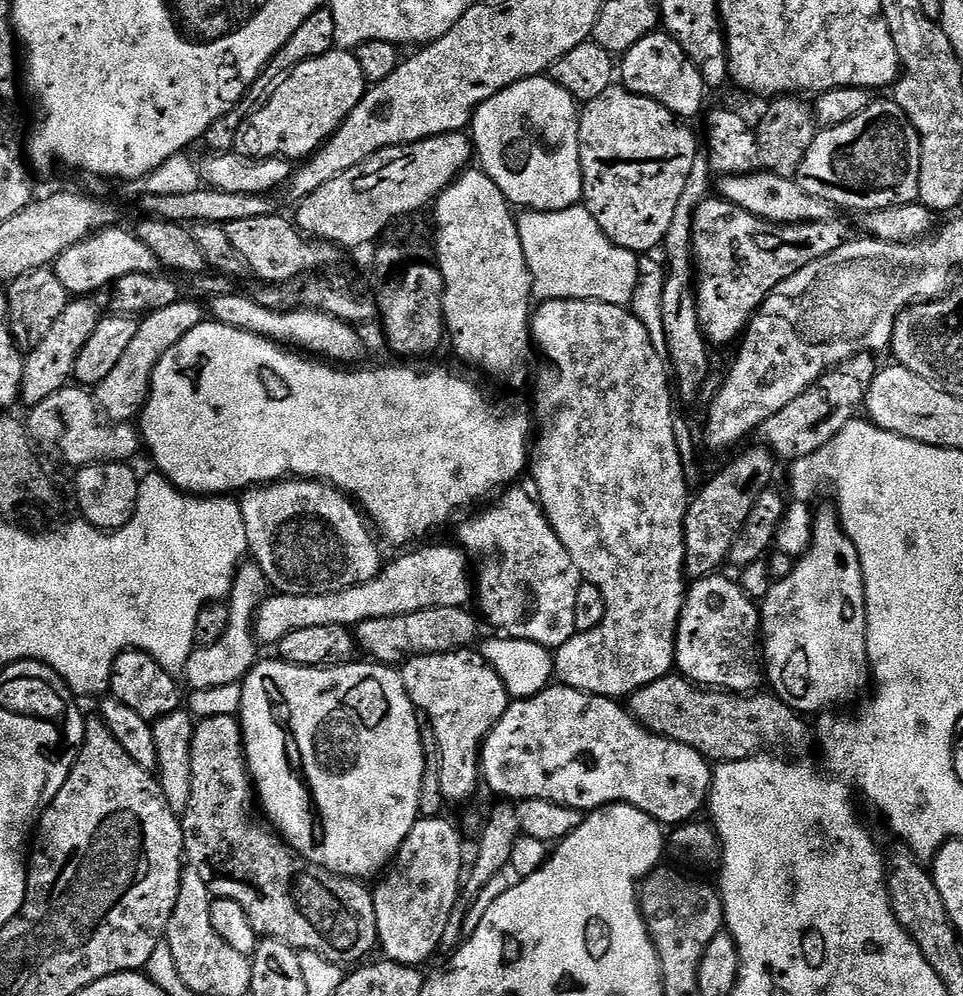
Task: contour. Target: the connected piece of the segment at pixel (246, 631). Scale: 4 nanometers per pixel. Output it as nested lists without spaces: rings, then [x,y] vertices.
[[[244,562],[241,563],[234,579],[232,582],[232,590],[230,595],[227,597],[226,603],[228,605],[228,609],[230,610],[230,626],[226,626],[226,634],[222,634],[222,638],[218,638],[218,642],[214,642],[210,646],[206,646],[205,648],[201,648],[199,646],[193,648],[192,653],[190,654],[190,658],[184,663],[184,667],[182,669],[183,679],[186,681],[188,679],[188,684],[192,688],[228,688],[233,684],[233,686],[239,685],[241,681],[243,681],[244,677],[247,676],[249,670],[251,670],[253,664],[257,663],[258,655],[256,656],[256,651],[258,651],[258,645],[256,642],[256,638],[254,635],[254,621],[256,618],[256,611],[260,609],[260,604],[265,600],[265,598],[269,595],[270,585],[267,580],[265,580],[264,575],[262,574],[262,570],[259,566],[257,566],[254,562]]]

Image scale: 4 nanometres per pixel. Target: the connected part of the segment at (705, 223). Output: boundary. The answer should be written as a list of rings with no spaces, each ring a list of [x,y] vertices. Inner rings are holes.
[[[709,198],[696,208],[692,219],[692,258],[694,261],[694,283],[698,322],[709,345],[728,344],[743,337],[748,324],[756,315],[762,301],[786,278],[802,270],[818,258],[826,258],[834,250],[848,243],[850,233],[839,218],[819,220],[813,224],[771,224],[758,218],[729,200]]]

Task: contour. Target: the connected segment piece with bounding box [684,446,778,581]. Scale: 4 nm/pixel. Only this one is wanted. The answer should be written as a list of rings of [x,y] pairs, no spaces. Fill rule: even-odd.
[[[767,446],[748,448],[741,456],[736,456],[708,485],[691,497],[684,523],[684,559],[685,573],[693,581],[701,580],[721,571],[730,554],[730,548],[742,530],[743,523],[750,515],[750,510],[763,492],[773,487],[772,479],[776,476],[777,457]],[[704,488],[704,489],[703,489]]]

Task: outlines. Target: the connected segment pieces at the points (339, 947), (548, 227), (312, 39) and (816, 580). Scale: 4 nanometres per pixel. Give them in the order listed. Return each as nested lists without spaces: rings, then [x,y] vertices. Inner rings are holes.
[[[235,715],[208,716],[196,724],[192,739],[190,778],[192,797],[184,824],[184,835],[188,837],[184,841],[184,851],[191,861],[190,867],[198,870],[202,882],[206,882],[213,897],[230,898],[230,902],[238,902],[238,906],[246,910],[250,926],[254,926],[257,937],[272,937],[295,950],[313,952],[335,964],[356,966],[368,958],[363,956],[370,955],[372,948],[374,952],[378,941],[372,892],[367,888],[369,885],[352,880],[349,876],[335,876],[325,868],[311,864],[309,860],[297,856],[292,847],[284,843],[271,827],[263,828],[256,824],[252,817],[254,785],[248,775],[244,735]]]
[[[577,206],[561,212],[525,211],[519,217],[522,250],[532,279],[532,295],[539,301],[546,300],[598,300],[610,305],[627,307],[634,296],[640,276],[637,253],[626,250],[610,242],[605,232],[598,226],[588,208]]]
[[[325,6],[319,8],[314,14],[310,14],[310,18],[306,18],[306,22],[302,22],[302,26],[298,26],[298,30],[294,30],[294,34],[290,34],[290,38],[286,38],[286,46],[282,46],[282,50],[278,50],[278,54],[274,54],[274,58],[270,58],[270,62],[260,72],[259,78],[248,88],[248,94],[240,99],[229,112],[222,114],[220,120],[215,120],[204,131],[202,144],[208,147],[207,151],[212,154],[233,151],[236,146],[236,135],[244,119],[256,111],[261,101],[272,95],[272,91],[280,85],[280,81],[290,75],[302,62],[318,58],[335,48],[334,14],[331,7]]]
[[[835,507],[816,508],[812,518],[812,541],[807,552],[793,563],[786,578],[775,581],[759,605],[760,632],[764,636],[762,660],[768,663],[771,691],[795,712],[824,714],[835,704],[844,704],[860,688],[869,675],[868,623],[866,622],[866,594],[860,555],[840,525],[840,513]]]

